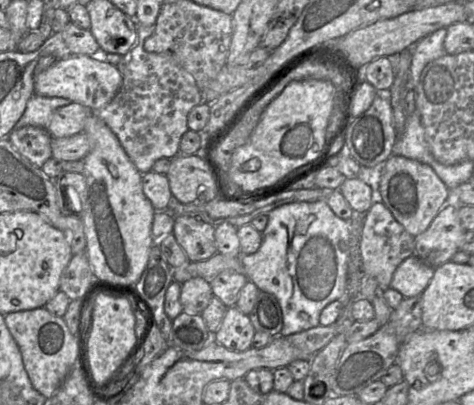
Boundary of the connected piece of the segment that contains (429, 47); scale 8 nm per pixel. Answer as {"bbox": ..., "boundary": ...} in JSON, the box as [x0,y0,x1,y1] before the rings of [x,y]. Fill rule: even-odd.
{"bbox":[410,28,447,90],"boundary":[[[440,28],[419,40],[412,47],[410,83],[412,83],[413,90],[415,90],[424,67],[429,62],[447,54],[444,48],[446,34],[447,28]]]}

